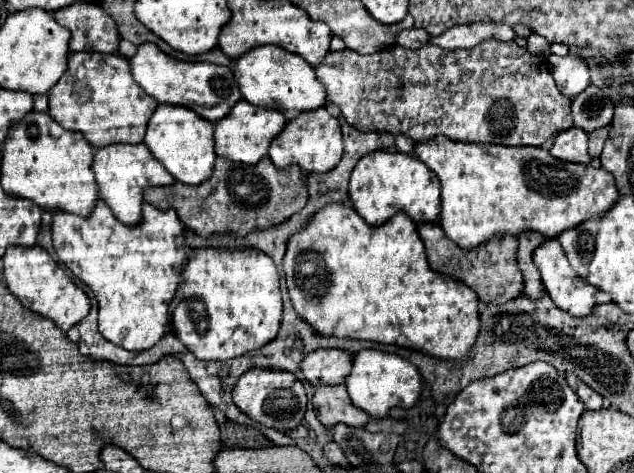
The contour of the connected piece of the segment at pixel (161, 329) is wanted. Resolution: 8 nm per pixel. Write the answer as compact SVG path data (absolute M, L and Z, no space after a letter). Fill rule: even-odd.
M100 199L86 219L54 213L52 241L60 261L94 291L100 305L98 329L106 341L140 353L152 349L168 333L168 303L182 283L180 273L188 261L184 225L174 209L158 211L146 203L142 223L128 227Z

